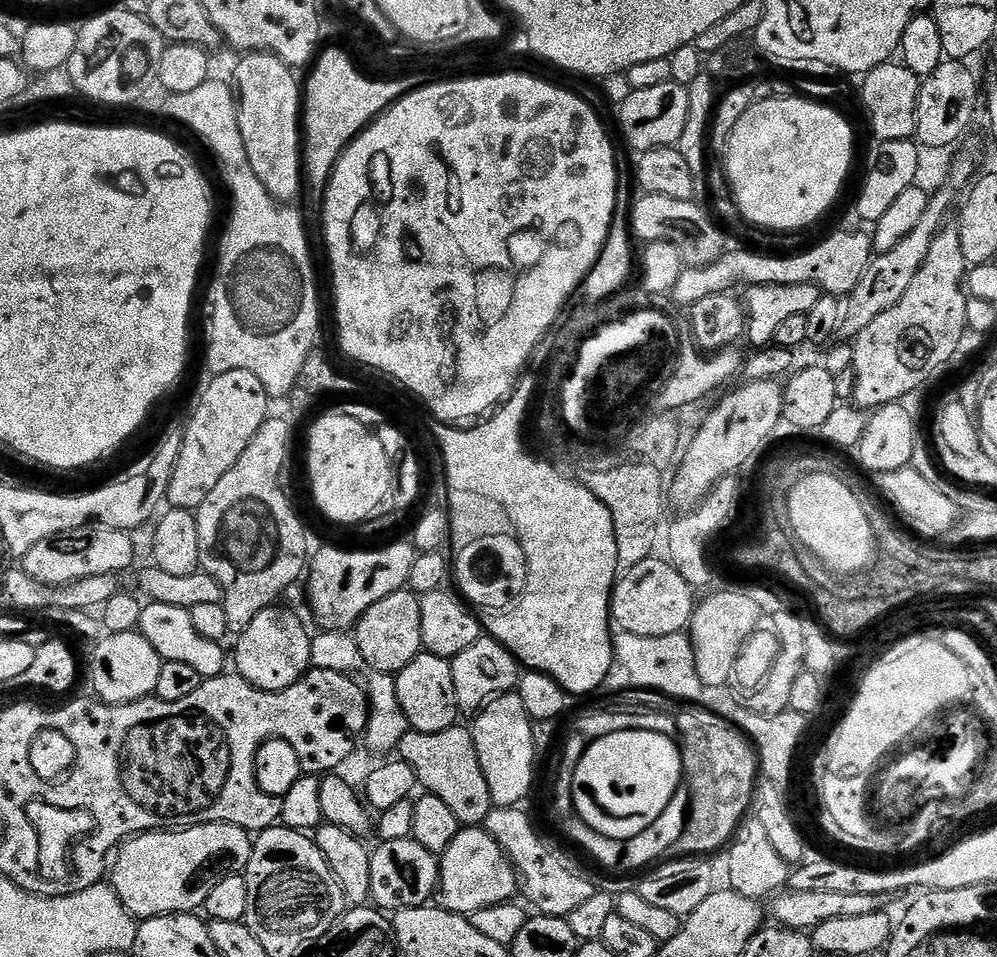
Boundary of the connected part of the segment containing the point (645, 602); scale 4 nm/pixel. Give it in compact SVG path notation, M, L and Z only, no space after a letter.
M653 558L638 562L634 570L623 573L612 590L610 620L619 631L642 638L662 638L666 634L684 632L691 625L698 603L694 589L667 559Z

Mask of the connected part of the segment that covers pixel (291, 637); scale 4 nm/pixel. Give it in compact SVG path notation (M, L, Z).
M273 606L262 610L250 626L246 626L239 633L240 641L236 644L235 671L246 682L250 682L263 692L281 692L294 686L312 668L312 636L304 629L304 624L292 612L287 612L281 606Z

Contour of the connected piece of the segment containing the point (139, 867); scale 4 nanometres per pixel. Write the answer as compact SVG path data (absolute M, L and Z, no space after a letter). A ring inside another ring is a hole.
M199 824L179 830L141 832L131 837L115 853L116 865L110 868L110 887L118 894L128 913L140 922L152 920L156 916L192 914L203 909L210 890L214 890L222 878L243 873L247 869L252 841L253 837L246 829L232 824Z

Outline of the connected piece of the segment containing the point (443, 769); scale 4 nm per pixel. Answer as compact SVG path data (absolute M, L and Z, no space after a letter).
M460 727L434 734L410 730L402 738L398 756L414 770L417 785L427 795L441 800L462 826L480 826L492 813L492 795L490 786L486 786L486 774L482 774L482 762L478 762L478 750L474 750L472 733Z

